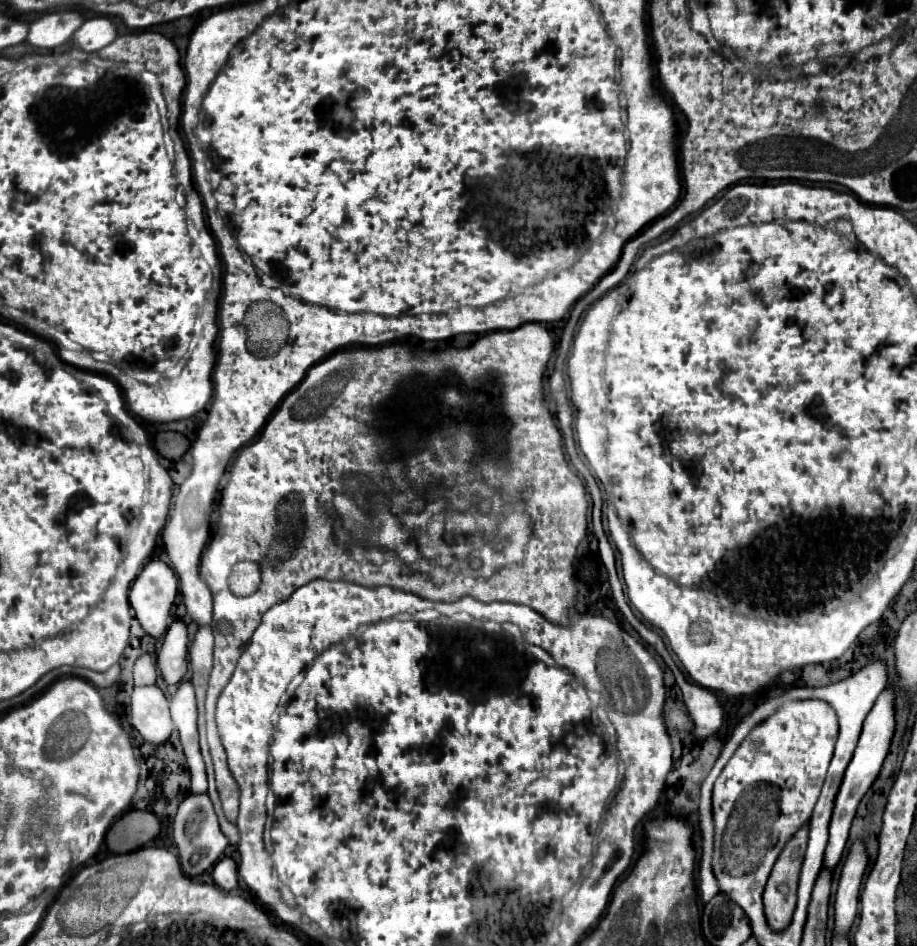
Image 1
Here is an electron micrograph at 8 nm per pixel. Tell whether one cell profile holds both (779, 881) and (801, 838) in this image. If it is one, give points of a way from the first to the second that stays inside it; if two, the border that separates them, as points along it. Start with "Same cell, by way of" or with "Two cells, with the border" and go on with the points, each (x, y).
Same cell, by way of (787, 859)

